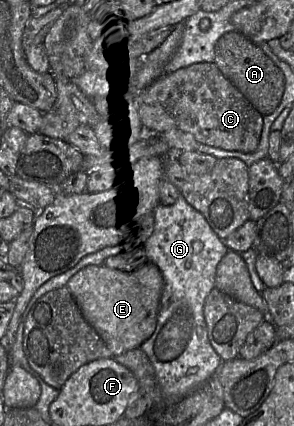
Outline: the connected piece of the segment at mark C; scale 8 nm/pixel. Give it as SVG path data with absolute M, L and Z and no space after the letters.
M208 62L195 63L158 78L141 93L139 116L146 136L180 130L192 134L200 144L242 153L256 151L263 128L263 116L214 63Z

